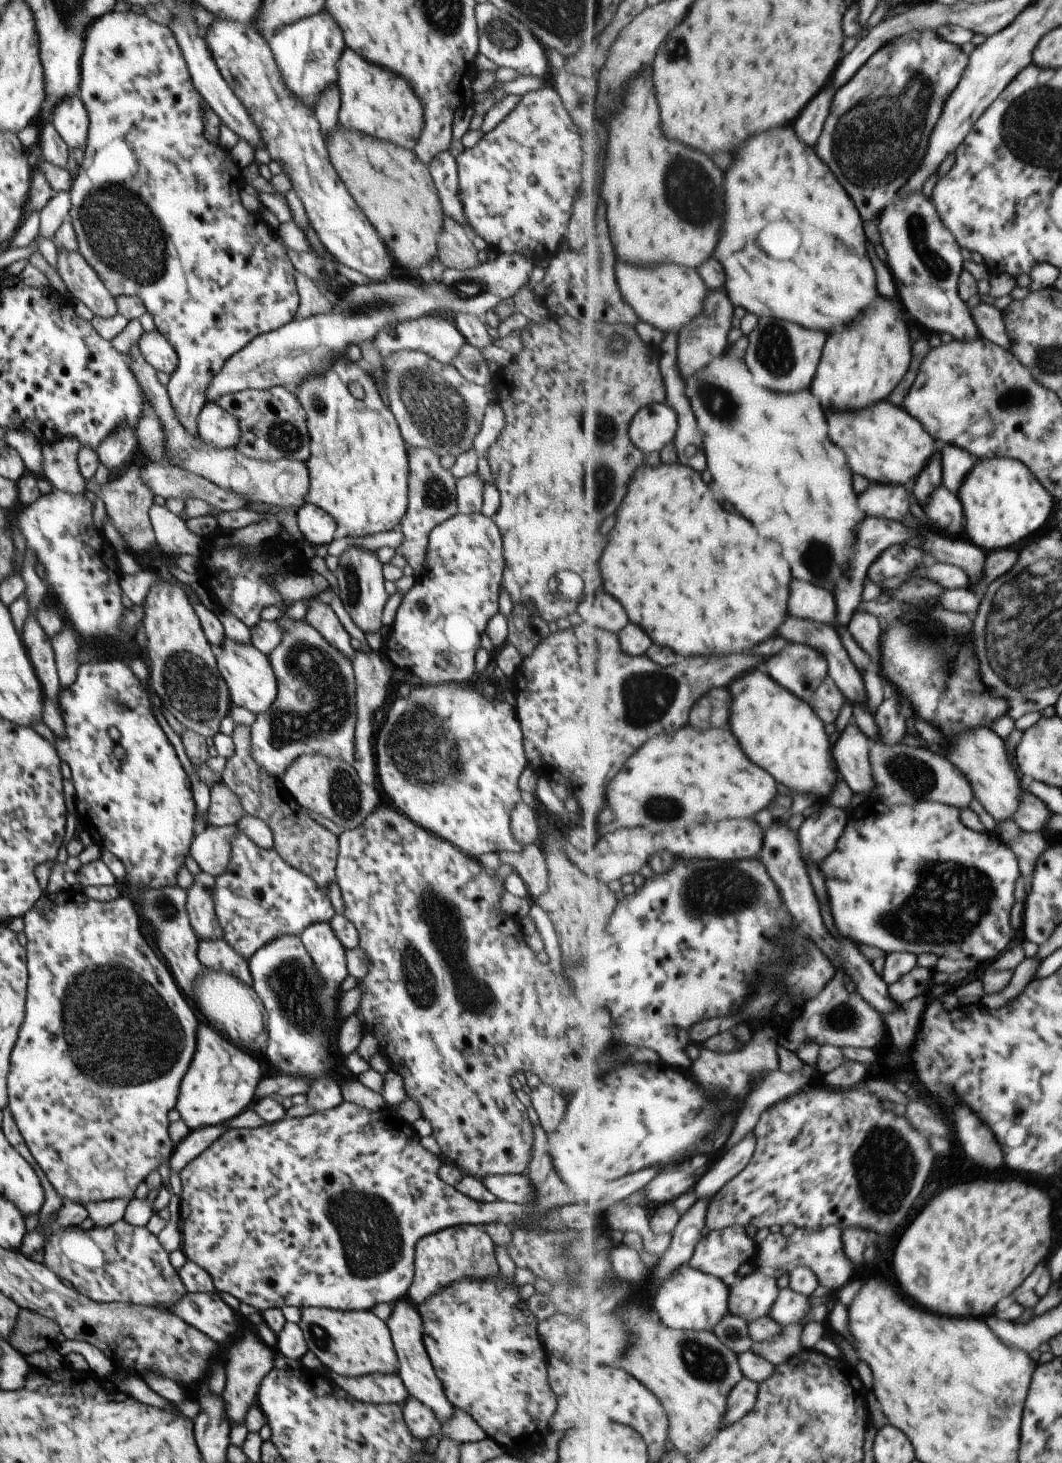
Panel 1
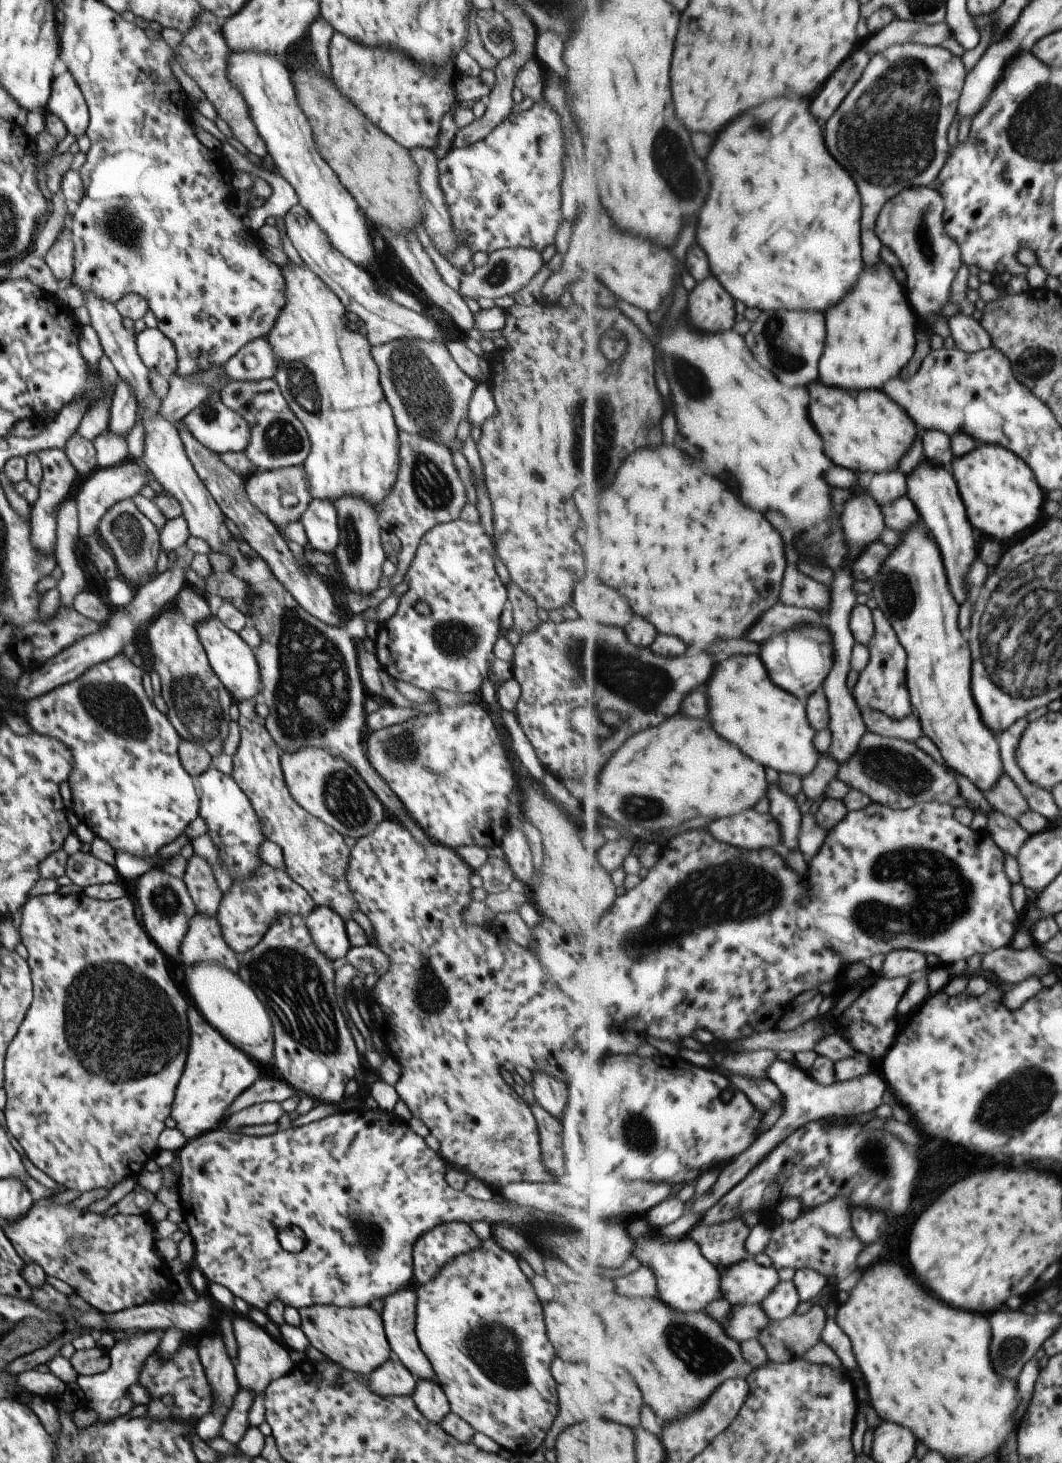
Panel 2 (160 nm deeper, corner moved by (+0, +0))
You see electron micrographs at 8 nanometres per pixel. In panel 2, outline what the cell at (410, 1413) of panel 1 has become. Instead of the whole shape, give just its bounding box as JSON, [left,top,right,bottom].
[410,1378,450,1423]

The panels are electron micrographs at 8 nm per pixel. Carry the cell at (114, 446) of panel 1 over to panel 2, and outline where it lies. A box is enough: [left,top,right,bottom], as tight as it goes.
[105,378,137,436]

